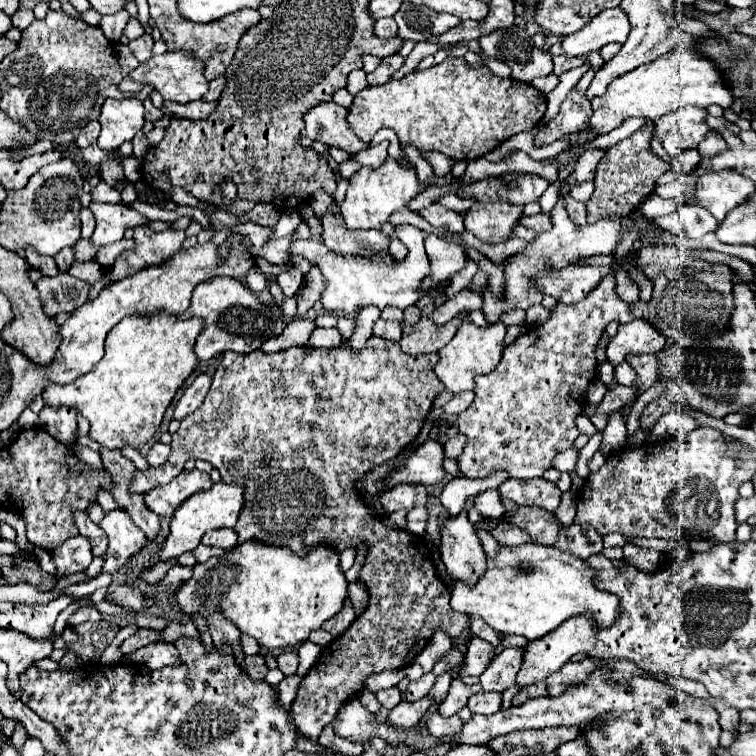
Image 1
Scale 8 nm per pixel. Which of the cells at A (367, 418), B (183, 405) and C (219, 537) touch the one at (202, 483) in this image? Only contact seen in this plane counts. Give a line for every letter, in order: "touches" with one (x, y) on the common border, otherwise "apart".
A: touches (164, 483)
B: apart
C: apart

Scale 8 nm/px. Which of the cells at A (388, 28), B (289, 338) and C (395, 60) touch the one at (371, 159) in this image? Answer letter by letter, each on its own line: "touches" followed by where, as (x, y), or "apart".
A: apart
B: apart
C: apart

